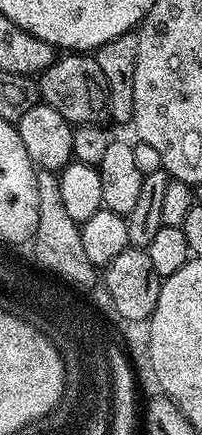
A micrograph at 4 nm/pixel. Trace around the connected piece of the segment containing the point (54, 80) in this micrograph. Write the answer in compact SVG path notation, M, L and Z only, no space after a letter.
M62 54L37 77L41 103L52 106L56 114L64 114L71 126L102 126L110 120L108 82L100 66L90 54Z

